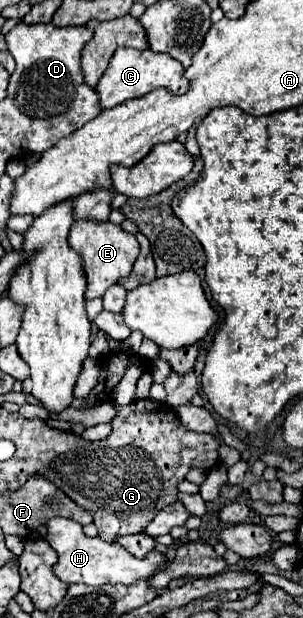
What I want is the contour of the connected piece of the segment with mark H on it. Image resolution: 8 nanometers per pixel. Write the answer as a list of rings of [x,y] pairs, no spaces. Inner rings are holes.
[[[53,517],[45,525],[47,535],[45,539],[57,553],[57,565],[53,565],[53,573],[65,581],[65,583],[85,583],[85,585],[105,585],[105,583],[135,583],[137,579],[147,579],[153,575],[153,571],[167,559],[159,551],[151,551],[145,555],[145,559],[137,559],[121,545],[107,543],[99,537],[87,537],[81,529],[81,525],[73,519],[63,519],[63,517]]]

